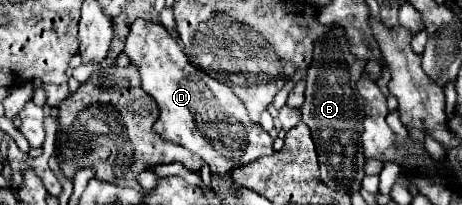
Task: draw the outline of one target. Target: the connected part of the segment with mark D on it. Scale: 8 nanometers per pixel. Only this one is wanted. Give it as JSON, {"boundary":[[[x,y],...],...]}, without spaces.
{"boundary":[[[137,20],[127,36],[125,54],[141,72],[141,88],[157,102],[159,120],[155,122],[155,132],[163,140],[197,154],[213,174],[227,174],[259,156],[273,154],[271,136],[249,120],[247,108],[233,94],[231,86],[197,70],[161,24]]]}

